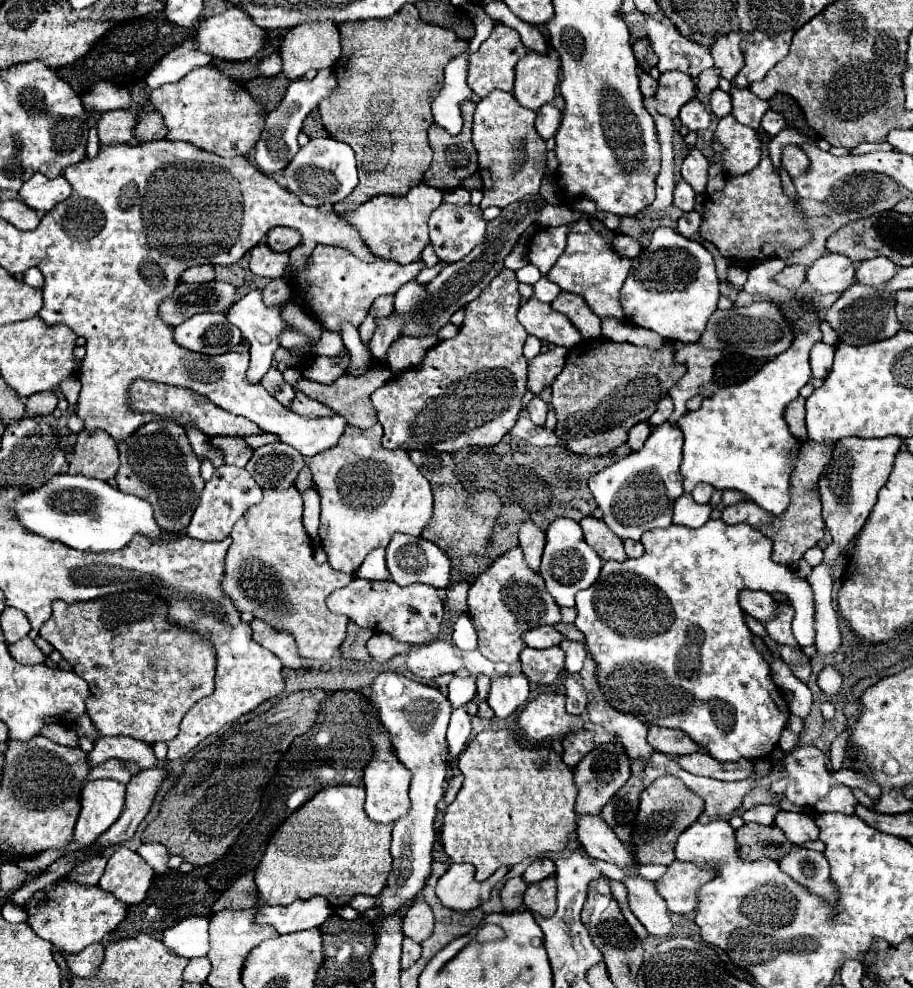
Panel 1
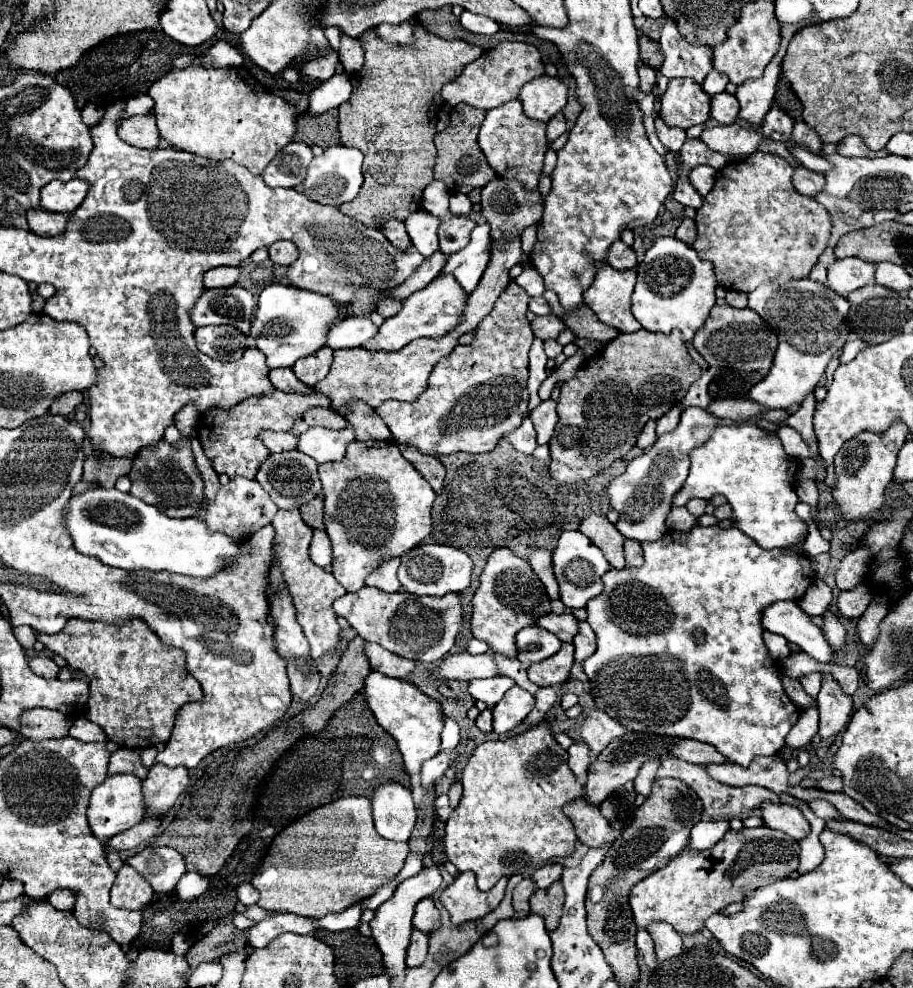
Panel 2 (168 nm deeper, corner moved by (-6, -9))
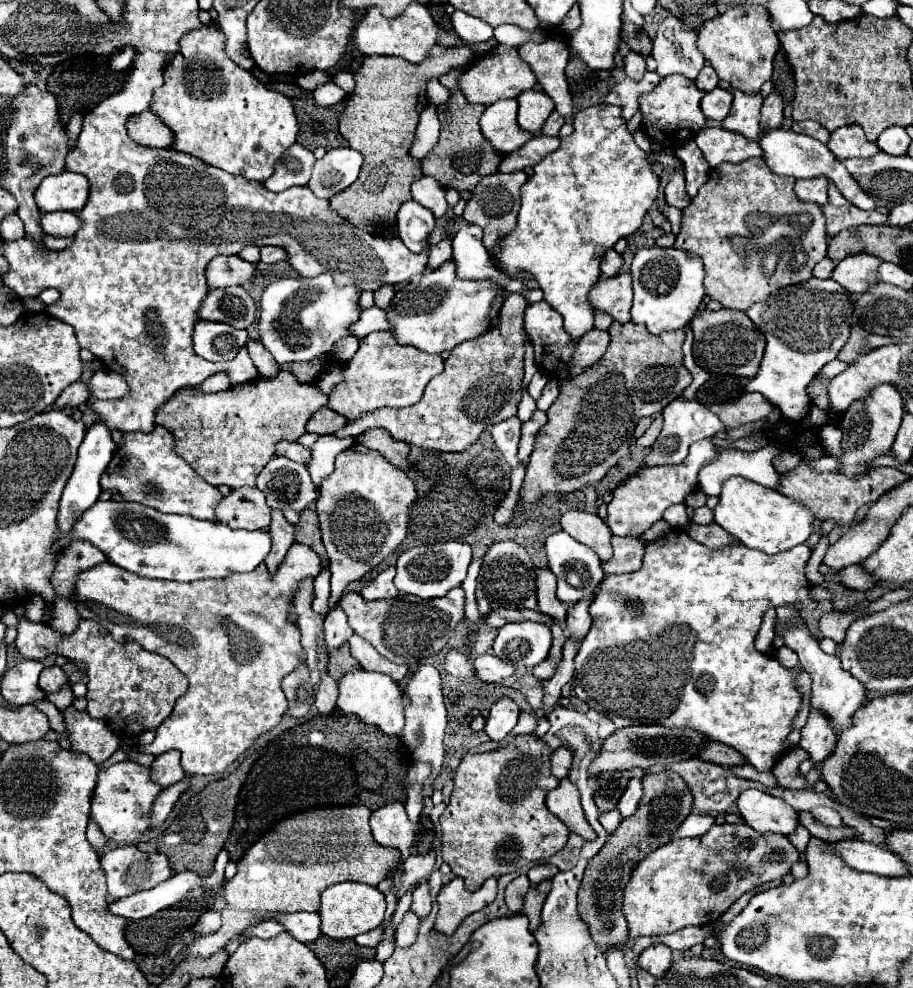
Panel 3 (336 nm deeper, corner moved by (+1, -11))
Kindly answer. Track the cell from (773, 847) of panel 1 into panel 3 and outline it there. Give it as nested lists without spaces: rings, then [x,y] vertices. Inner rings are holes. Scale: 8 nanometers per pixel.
[[[714,825],[708,833],[694,839],[676,839],[658,849],[654,849],[646,859],[642,859],[628,885],[624,887],[622,911],[628,921],[628,947],[632,947],[636,937],[642,935],[664,935],[674,933],[686,925],[710,925],[748,889],[754,889],[762,883],[778,881],[790,867],[798,861],[798,849],[790,843],[786,835],[776,833],[758,833],[750,825]]]

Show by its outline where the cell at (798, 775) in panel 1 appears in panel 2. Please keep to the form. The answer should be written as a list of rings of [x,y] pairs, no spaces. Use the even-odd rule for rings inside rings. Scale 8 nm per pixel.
[[[813,799],[811,803],[809,803],[809,807],[811,807],[811,811],[817,815],[817,817],[823,817],[823,819],[835,819],[837,815],[839,815],[839,811],[829,803],[829,801],[825,801],[825,799]]]

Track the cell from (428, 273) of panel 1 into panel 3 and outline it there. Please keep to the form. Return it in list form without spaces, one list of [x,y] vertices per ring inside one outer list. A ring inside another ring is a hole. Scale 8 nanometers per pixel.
[[[464,225],[458,229],[458,233],[452,239],[454,255],[452,259],[456,261],[458,267],[458,277],[462,279],[496,279],[498,285],[502,285],[508,293],[520,293],[524,295],[530,303],[536,303],[542,299],[540,289],[526,289],[522,281],[510,281],[506,279],[492,263],[488,257],[488,251],[484,251],[482,245],[482,229],[476,225]]]

